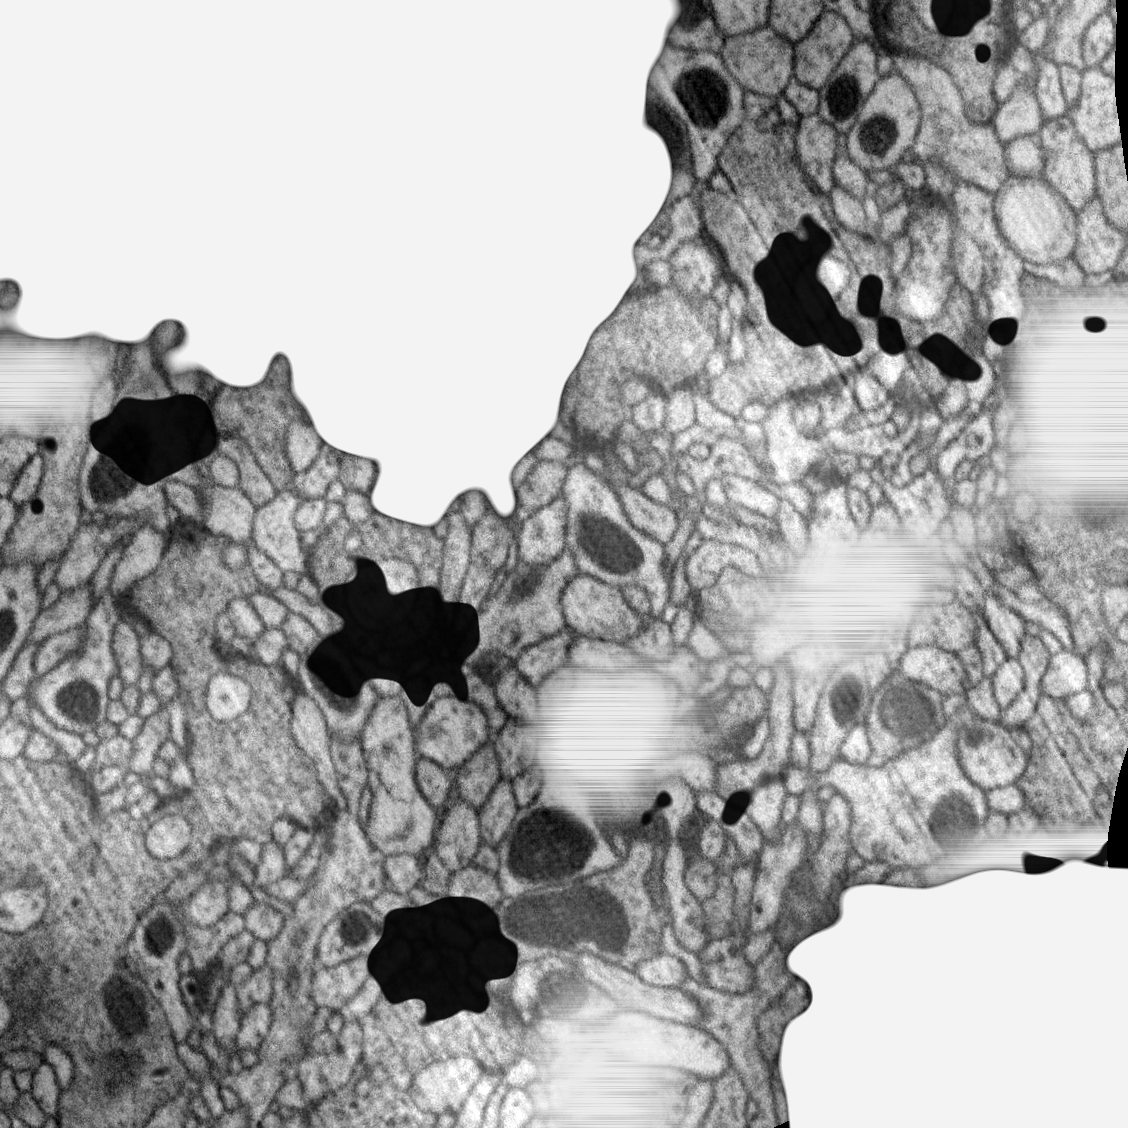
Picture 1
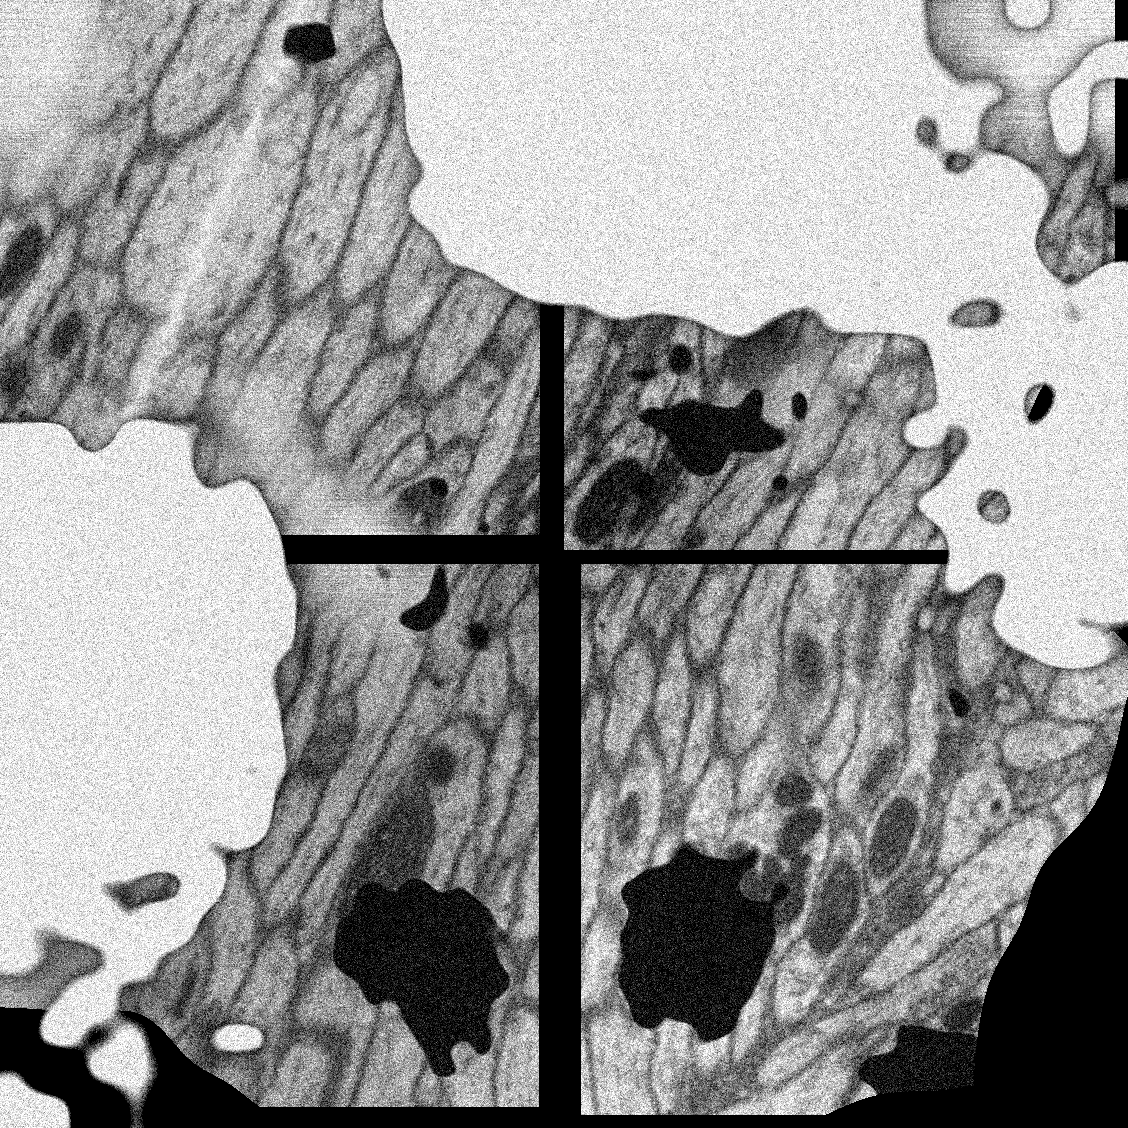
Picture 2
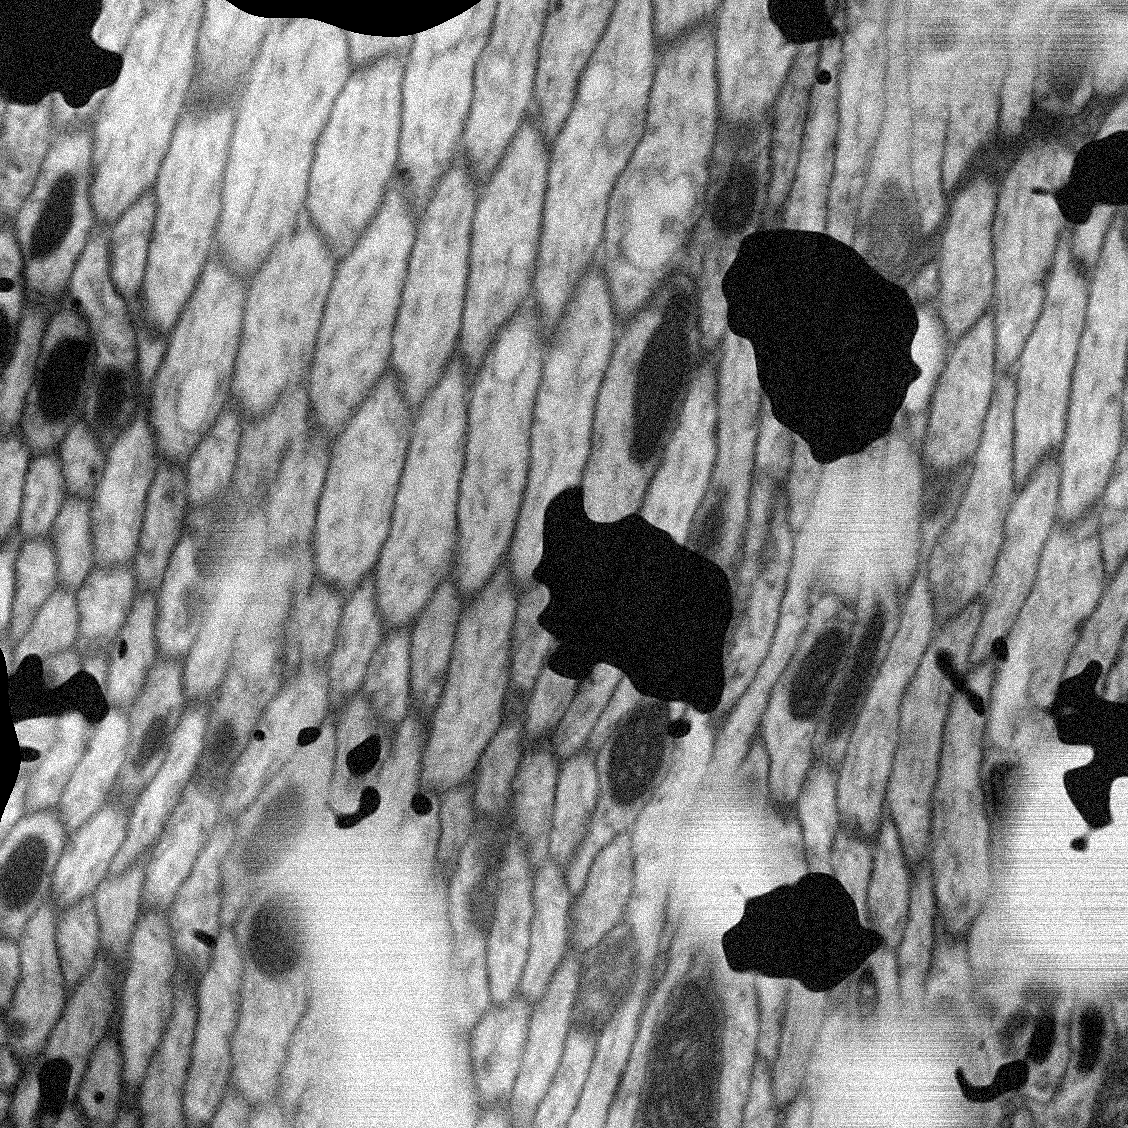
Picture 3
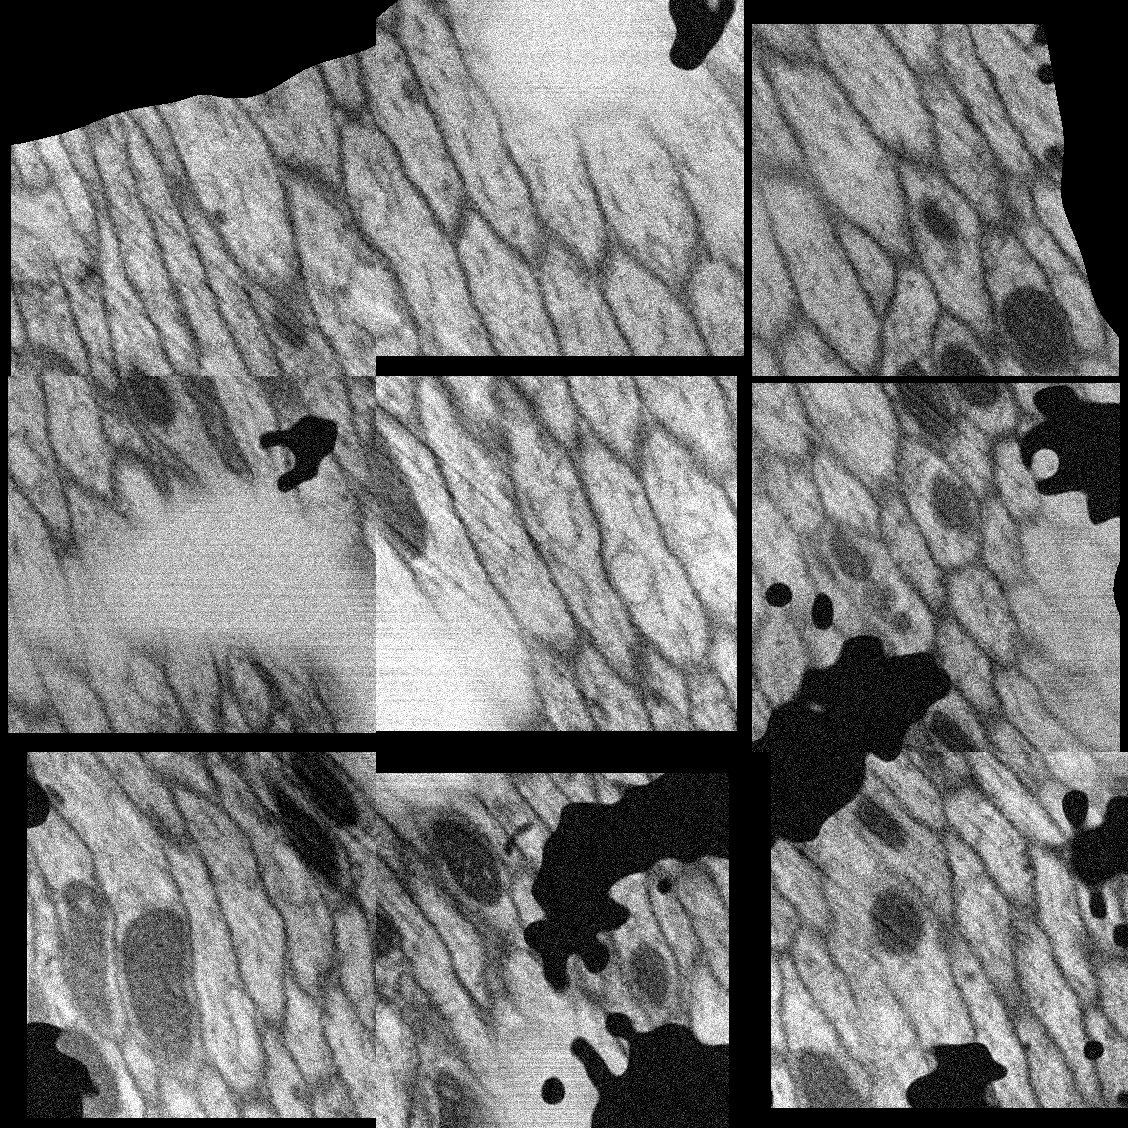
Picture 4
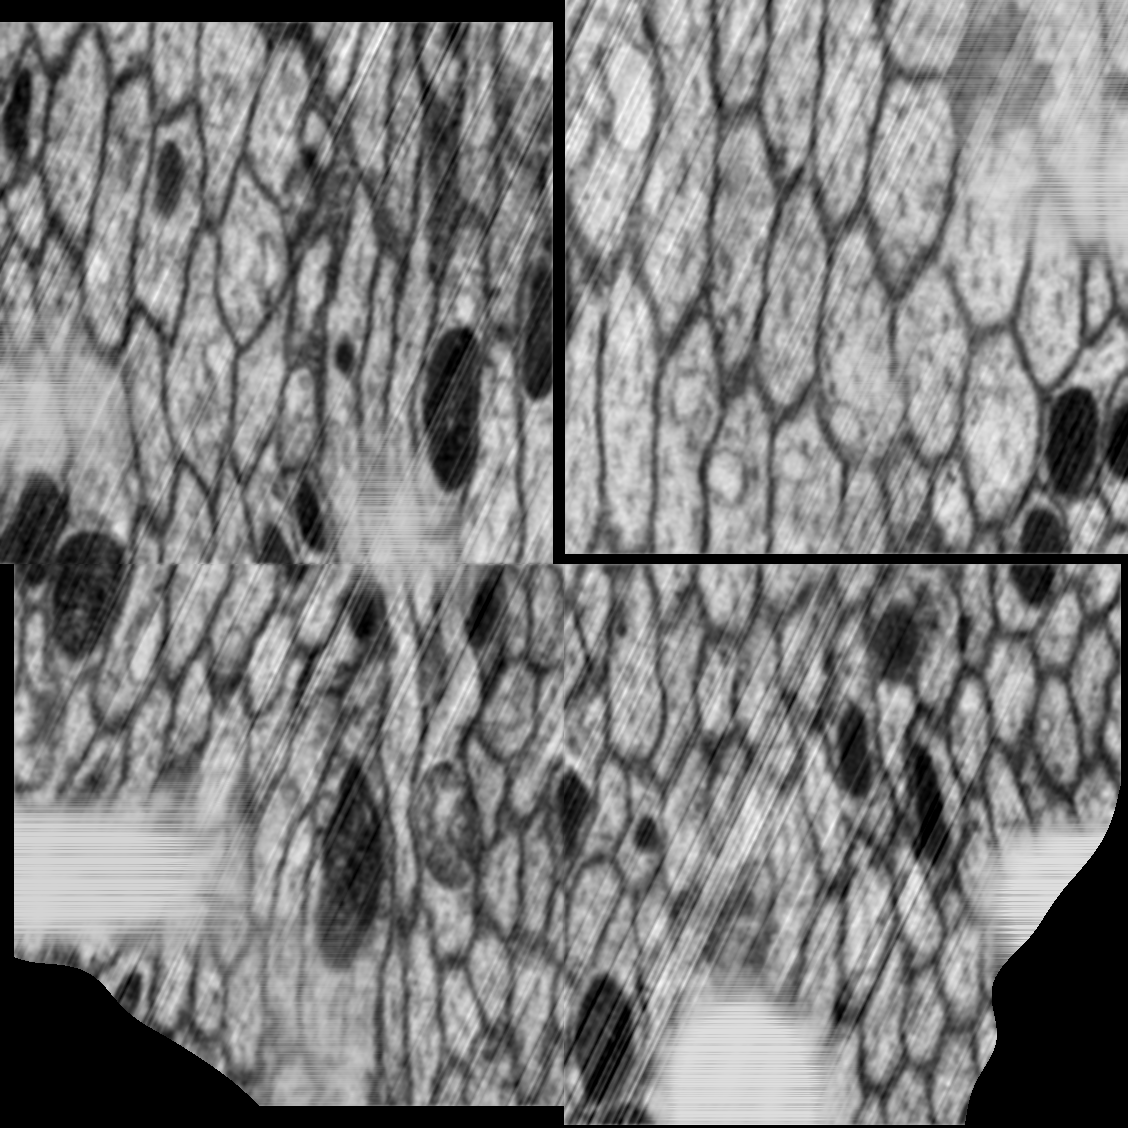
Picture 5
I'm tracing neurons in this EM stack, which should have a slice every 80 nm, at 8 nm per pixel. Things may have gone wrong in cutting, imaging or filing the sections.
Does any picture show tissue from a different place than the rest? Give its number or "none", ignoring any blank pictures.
1

